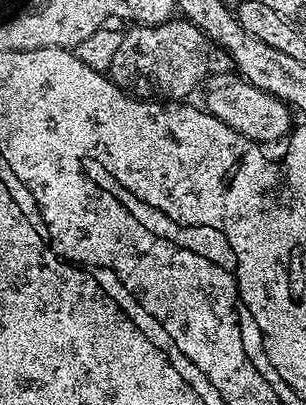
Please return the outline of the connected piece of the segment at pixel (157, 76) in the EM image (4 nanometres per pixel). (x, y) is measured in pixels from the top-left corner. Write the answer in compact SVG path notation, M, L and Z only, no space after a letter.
M170 18L162 24L139 24L121 32L119 50L111 58L107 73L115 86L143 100L181 102L212 72L230 71L231 61L226 52L198 30L190 20Z

